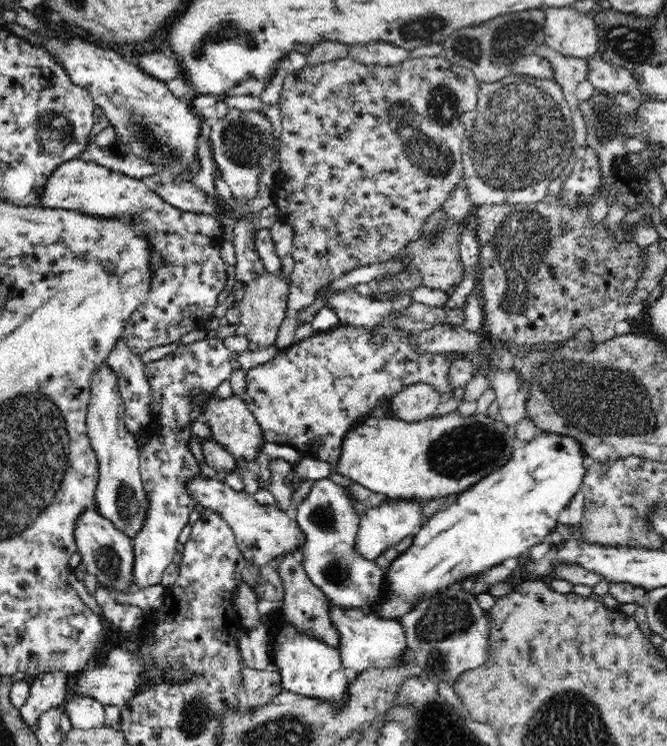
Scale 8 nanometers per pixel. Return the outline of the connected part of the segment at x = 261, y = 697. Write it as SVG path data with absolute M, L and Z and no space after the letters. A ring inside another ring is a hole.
M242 662L241 675L247 694L247 706L251 709L264 706L273 696L283 691L280 671L274 668L256 670Z

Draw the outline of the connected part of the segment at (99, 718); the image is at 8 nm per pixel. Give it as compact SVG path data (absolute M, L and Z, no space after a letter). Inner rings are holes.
M73 692L65 706L73 728L90 730L104 727L104 703L84 695L82 692Z

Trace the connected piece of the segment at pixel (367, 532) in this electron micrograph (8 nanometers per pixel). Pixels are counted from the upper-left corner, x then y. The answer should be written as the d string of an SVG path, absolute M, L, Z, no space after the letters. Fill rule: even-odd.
M386 500L384 504L377 508L370 508L360 517L357 535L355 536L355 550L359 556L366 560L375 561L378 556L395 547L406 536L422 526L422 509L420 502L410 502L406 500ZM397 502L398 504L393 504Z

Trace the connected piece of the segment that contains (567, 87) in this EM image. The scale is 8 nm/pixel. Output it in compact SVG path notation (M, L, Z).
M546 44L539 45L535 53L552 64L555 75L553 81L562 87L562 91L574 92L578 85L588 81L589 65L586 59L562 56Z

